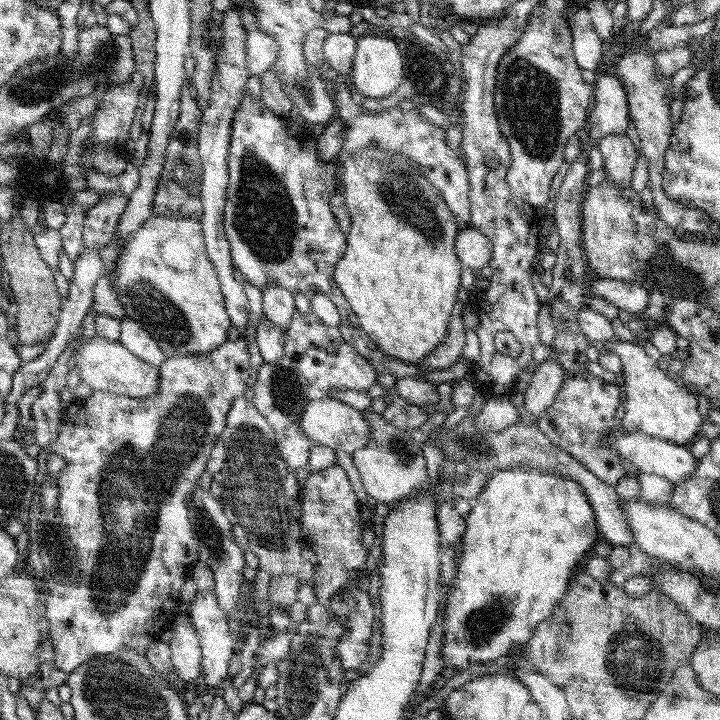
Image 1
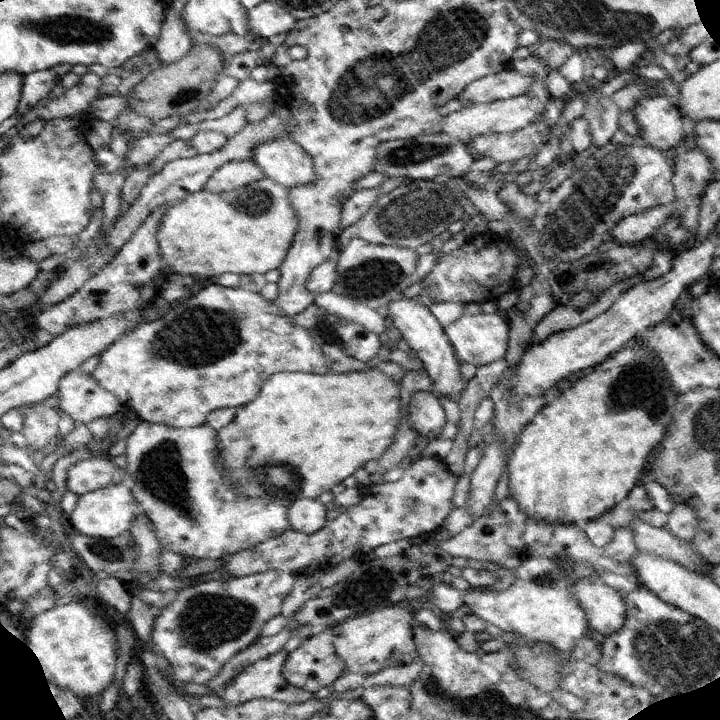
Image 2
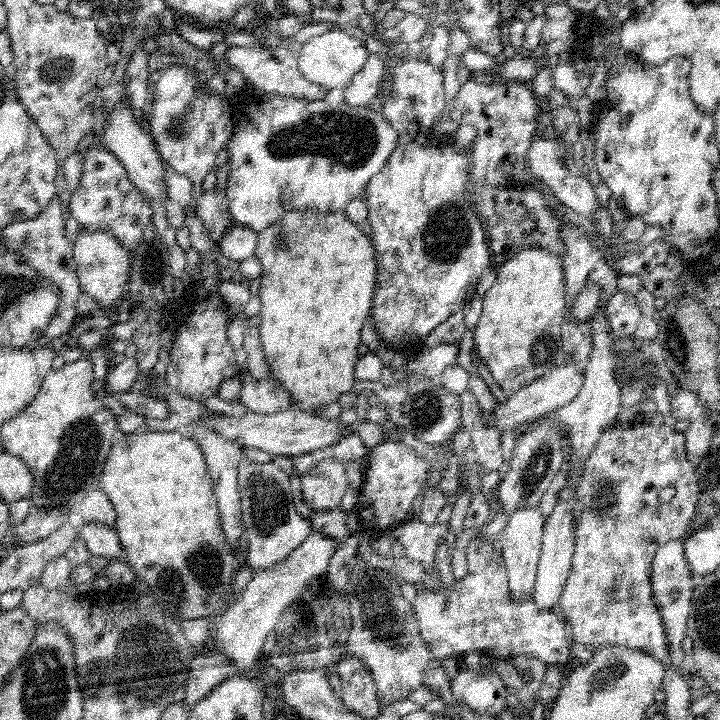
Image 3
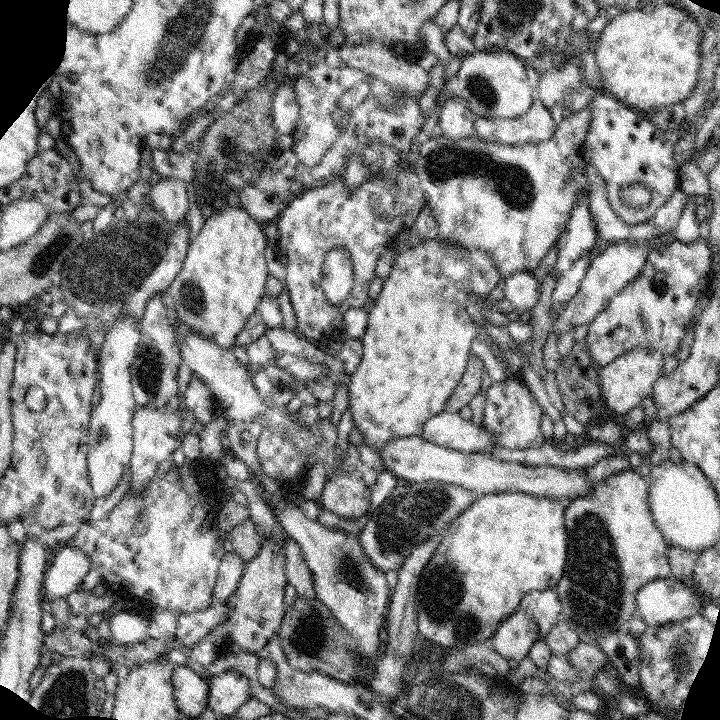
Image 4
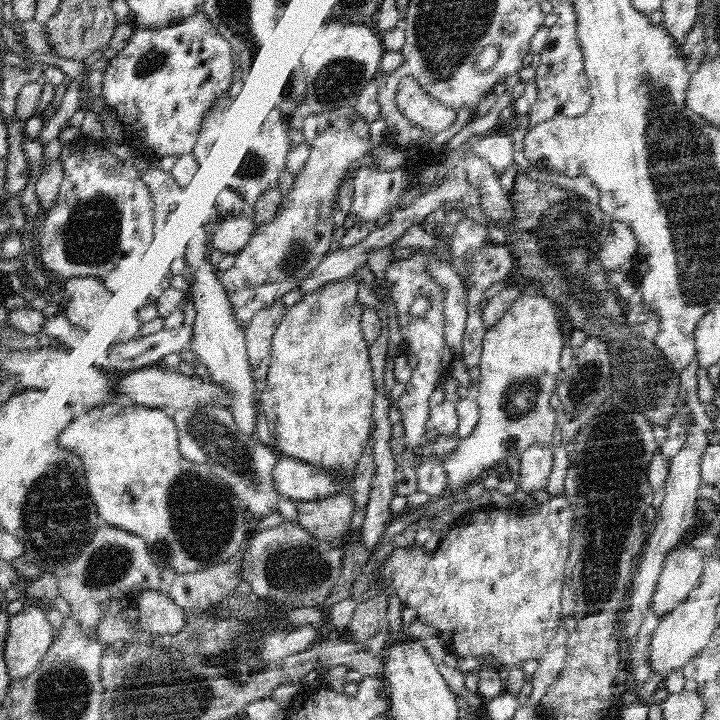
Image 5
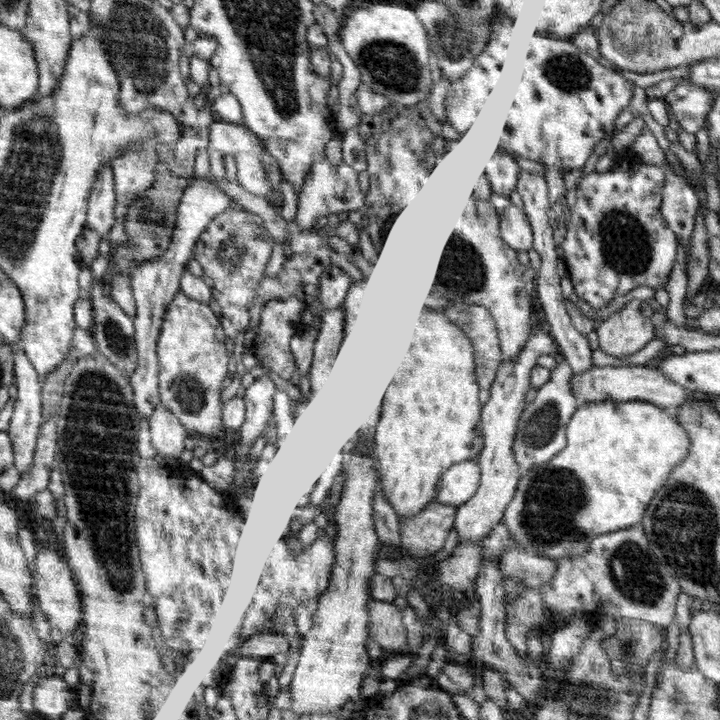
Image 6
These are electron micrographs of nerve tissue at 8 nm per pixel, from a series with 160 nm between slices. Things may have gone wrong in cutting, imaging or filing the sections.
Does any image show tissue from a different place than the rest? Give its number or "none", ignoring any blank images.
none

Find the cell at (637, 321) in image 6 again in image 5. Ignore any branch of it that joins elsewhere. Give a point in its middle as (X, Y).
(91, 308)

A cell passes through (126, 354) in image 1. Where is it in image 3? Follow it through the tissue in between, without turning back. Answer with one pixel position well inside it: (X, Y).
(558, 388)

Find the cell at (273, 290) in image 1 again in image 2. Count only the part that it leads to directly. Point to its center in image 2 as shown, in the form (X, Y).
(335, 101)

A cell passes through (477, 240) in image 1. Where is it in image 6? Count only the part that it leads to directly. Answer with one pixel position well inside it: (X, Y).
(516, 232)

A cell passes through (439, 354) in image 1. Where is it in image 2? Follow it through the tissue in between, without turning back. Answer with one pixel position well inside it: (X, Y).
(404, 440)

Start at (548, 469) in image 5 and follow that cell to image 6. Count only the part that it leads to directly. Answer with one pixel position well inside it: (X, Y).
(168, 436)

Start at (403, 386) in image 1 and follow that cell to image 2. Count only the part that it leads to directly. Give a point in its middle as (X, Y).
(427, 416)

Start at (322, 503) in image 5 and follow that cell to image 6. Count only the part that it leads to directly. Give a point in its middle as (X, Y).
(425, 535)

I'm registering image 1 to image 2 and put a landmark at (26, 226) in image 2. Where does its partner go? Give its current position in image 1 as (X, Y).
(93, 120)

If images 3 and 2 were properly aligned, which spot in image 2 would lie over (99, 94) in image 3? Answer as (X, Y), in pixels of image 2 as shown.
(234, 710)

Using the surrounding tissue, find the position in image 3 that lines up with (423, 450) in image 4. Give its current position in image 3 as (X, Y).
(268, 421)

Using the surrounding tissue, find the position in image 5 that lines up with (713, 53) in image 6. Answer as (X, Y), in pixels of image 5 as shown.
(10, 44)

